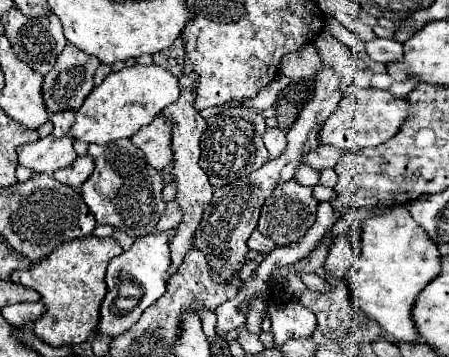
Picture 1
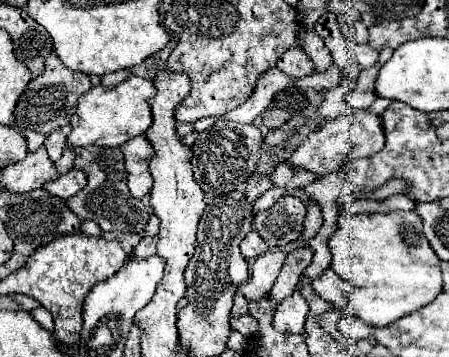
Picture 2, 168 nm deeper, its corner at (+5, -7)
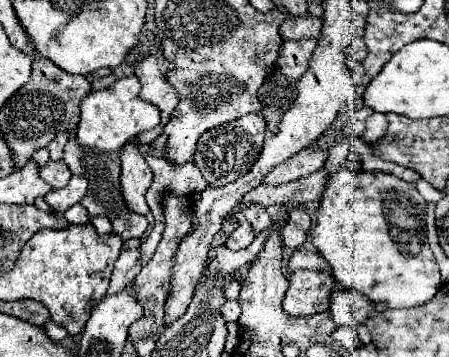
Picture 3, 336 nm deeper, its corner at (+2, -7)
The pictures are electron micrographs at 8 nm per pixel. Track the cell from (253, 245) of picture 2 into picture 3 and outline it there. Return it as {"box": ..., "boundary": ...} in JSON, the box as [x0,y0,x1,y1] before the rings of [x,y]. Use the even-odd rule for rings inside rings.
{"box":[226,218,254,250],"boundary":[[[242,218],[240,226],[228,236],[226,246],[230,250],[242,250],[242,248],[248,248],[252,244],[252,240],[254,240],[254,230],[252,230],[250,222],[246,218]]]}

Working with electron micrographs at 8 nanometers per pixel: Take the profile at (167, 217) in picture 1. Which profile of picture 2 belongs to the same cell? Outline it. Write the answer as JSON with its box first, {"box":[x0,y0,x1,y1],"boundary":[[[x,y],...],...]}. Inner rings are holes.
{"box":[127,236,157,262],"boundary":[[[149,236],[141,238],[141,242],[133,248],[133,254],[127,258],[127,262],[129,260],[139,260],[139,258],[153,256],[155,254],[155,246],[157,246],[157,236],[155,238],[149,238]]]}

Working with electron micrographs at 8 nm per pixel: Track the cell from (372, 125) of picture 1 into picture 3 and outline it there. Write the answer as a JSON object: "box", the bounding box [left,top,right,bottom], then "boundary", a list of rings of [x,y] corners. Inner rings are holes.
{"box":[264,144,328,186],"boundary":[[[312,144],[306,150],[300,150],[296,156],[288,158],[284,164],[278,164],[264,178],[264,182],[266,184],[272,184],[272,186],[278,186],[278,184],[284,184],[284,182],[298,180],[302,176],[308,176],[308,174],[320,170],[324,166],[326,158],[328,158],[328,150]]]}

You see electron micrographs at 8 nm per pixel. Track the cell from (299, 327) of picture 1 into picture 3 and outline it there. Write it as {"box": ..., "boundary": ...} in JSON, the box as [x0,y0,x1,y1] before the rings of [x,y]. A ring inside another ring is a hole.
{"box":[284,270,334,316],"boundary":[[[298,270],[290,278],[284,298],[284,310],[290,316],[308,316],[328,310],[328,298],[334,288],[334,276],[326,270]]]}

